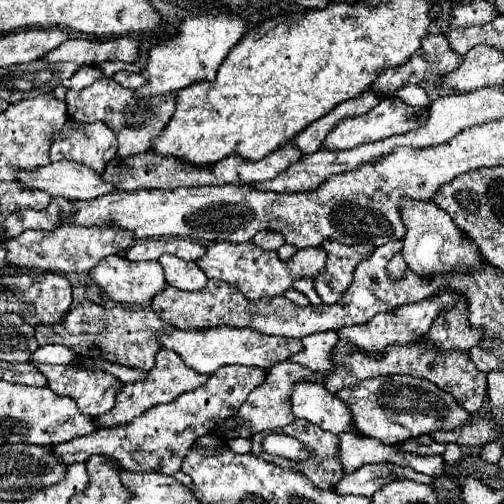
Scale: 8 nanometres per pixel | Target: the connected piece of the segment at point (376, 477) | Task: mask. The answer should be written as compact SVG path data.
M376 463L376 465L364 465L360 469L356 469L354 473L344 475L334 491L338 495L372 497L386 483L392 483L392 481L398 481L398 479L410 479L410 481L426 483L426 485L430 485L434 481L432 477L416 473L408 467L398 467L398 465L390 465L390 463Z

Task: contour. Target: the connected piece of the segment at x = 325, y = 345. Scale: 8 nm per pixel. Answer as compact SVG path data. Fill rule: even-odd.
M324 331L324 333L314 333L306 335L302 339L304 351L298 355L292 355L290 362L306 365L312 371L330 371L332 369L332 359L330 359L330 349L336 345L336 333L334 331Z

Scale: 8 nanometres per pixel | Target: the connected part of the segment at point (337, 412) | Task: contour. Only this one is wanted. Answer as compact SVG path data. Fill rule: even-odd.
M296 383L292 393L292 411L298 419L306 419L334 435L346 431L358 435L356 427L352 427L352 413L346 403L330 395L324 385L320 387L320 383Z

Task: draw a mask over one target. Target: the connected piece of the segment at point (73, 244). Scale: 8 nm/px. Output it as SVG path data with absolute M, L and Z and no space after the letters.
M62 225L56 231L24 231L22 235L8 239L4 245L8 249L8 261L14 267L42 269L42 271L64 271L64 273L88 273L98 265L100 259L108 255L124 255L126 249L134 243L134 235L128 229L116 225L100 227L80 227L80 225Z

